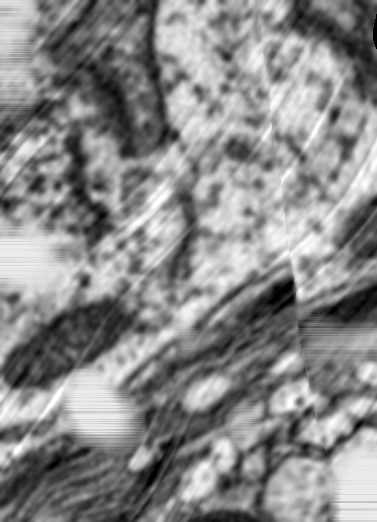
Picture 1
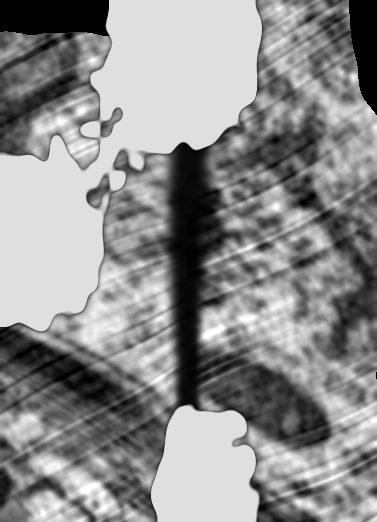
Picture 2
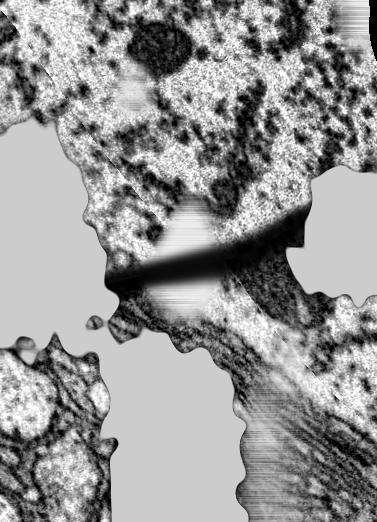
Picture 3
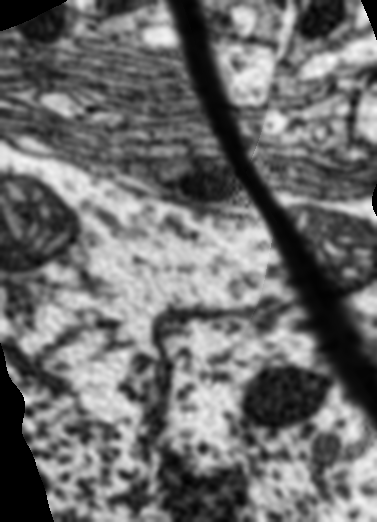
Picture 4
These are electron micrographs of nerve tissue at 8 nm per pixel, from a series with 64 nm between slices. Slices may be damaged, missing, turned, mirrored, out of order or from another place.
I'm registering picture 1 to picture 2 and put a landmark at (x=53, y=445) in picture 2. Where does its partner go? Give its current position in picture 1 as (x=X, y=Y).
(x=351, y=388)

